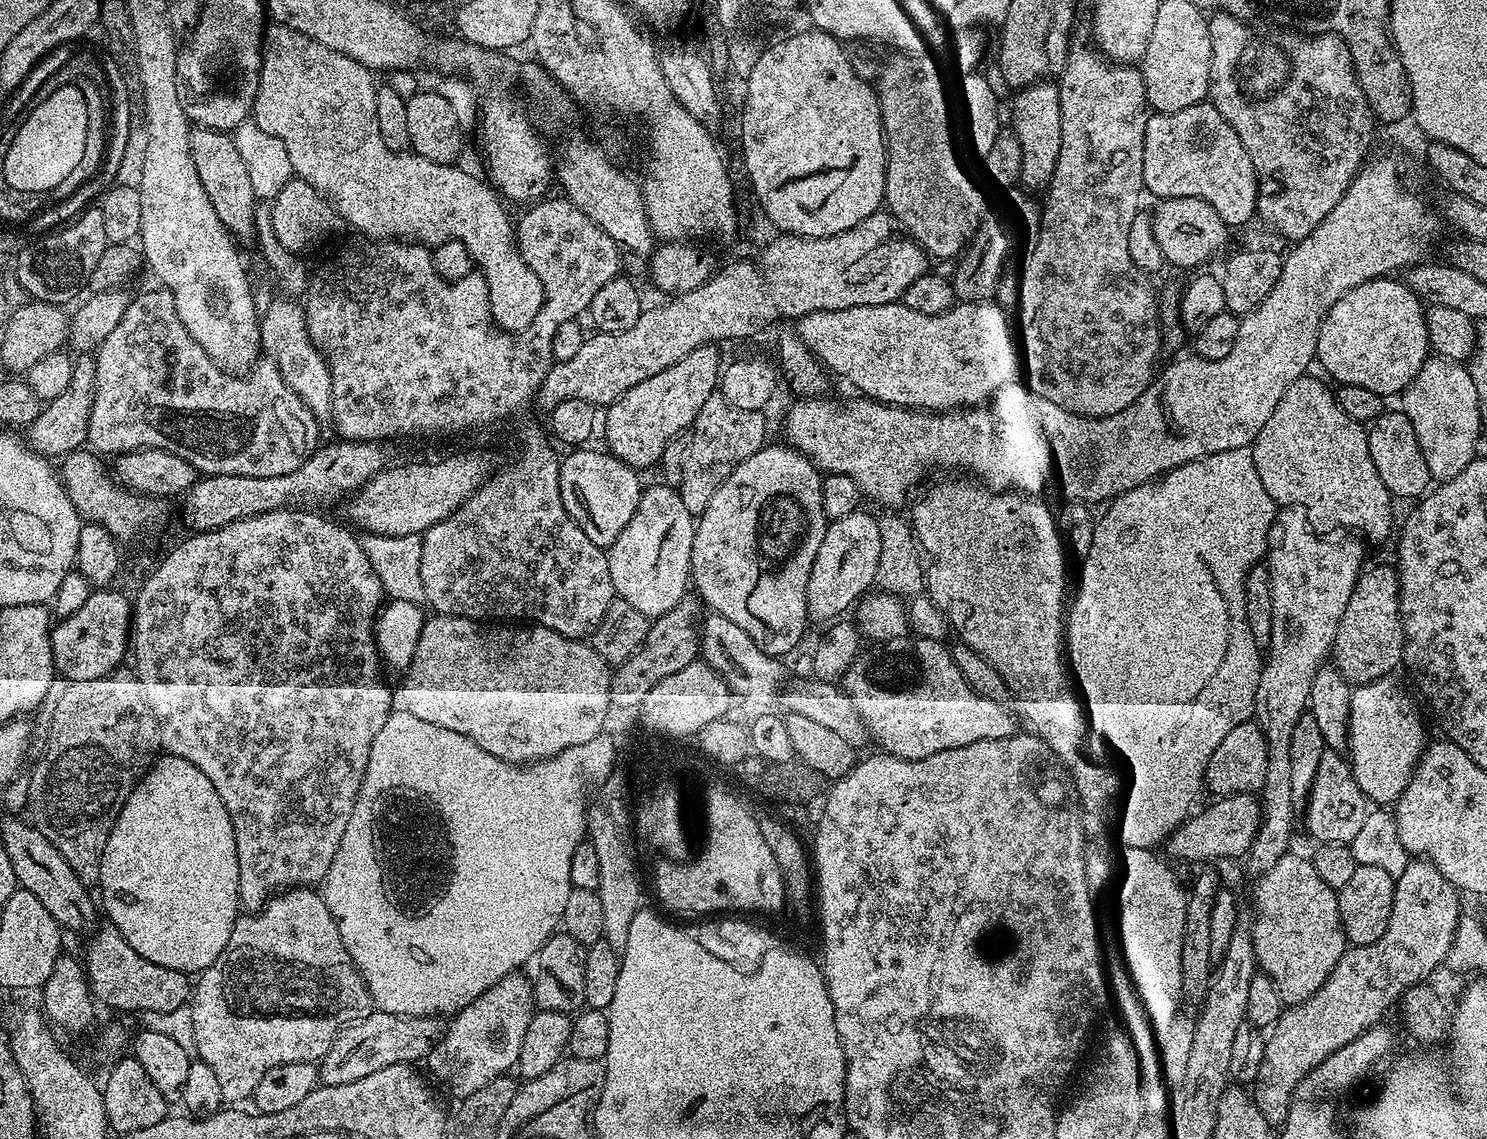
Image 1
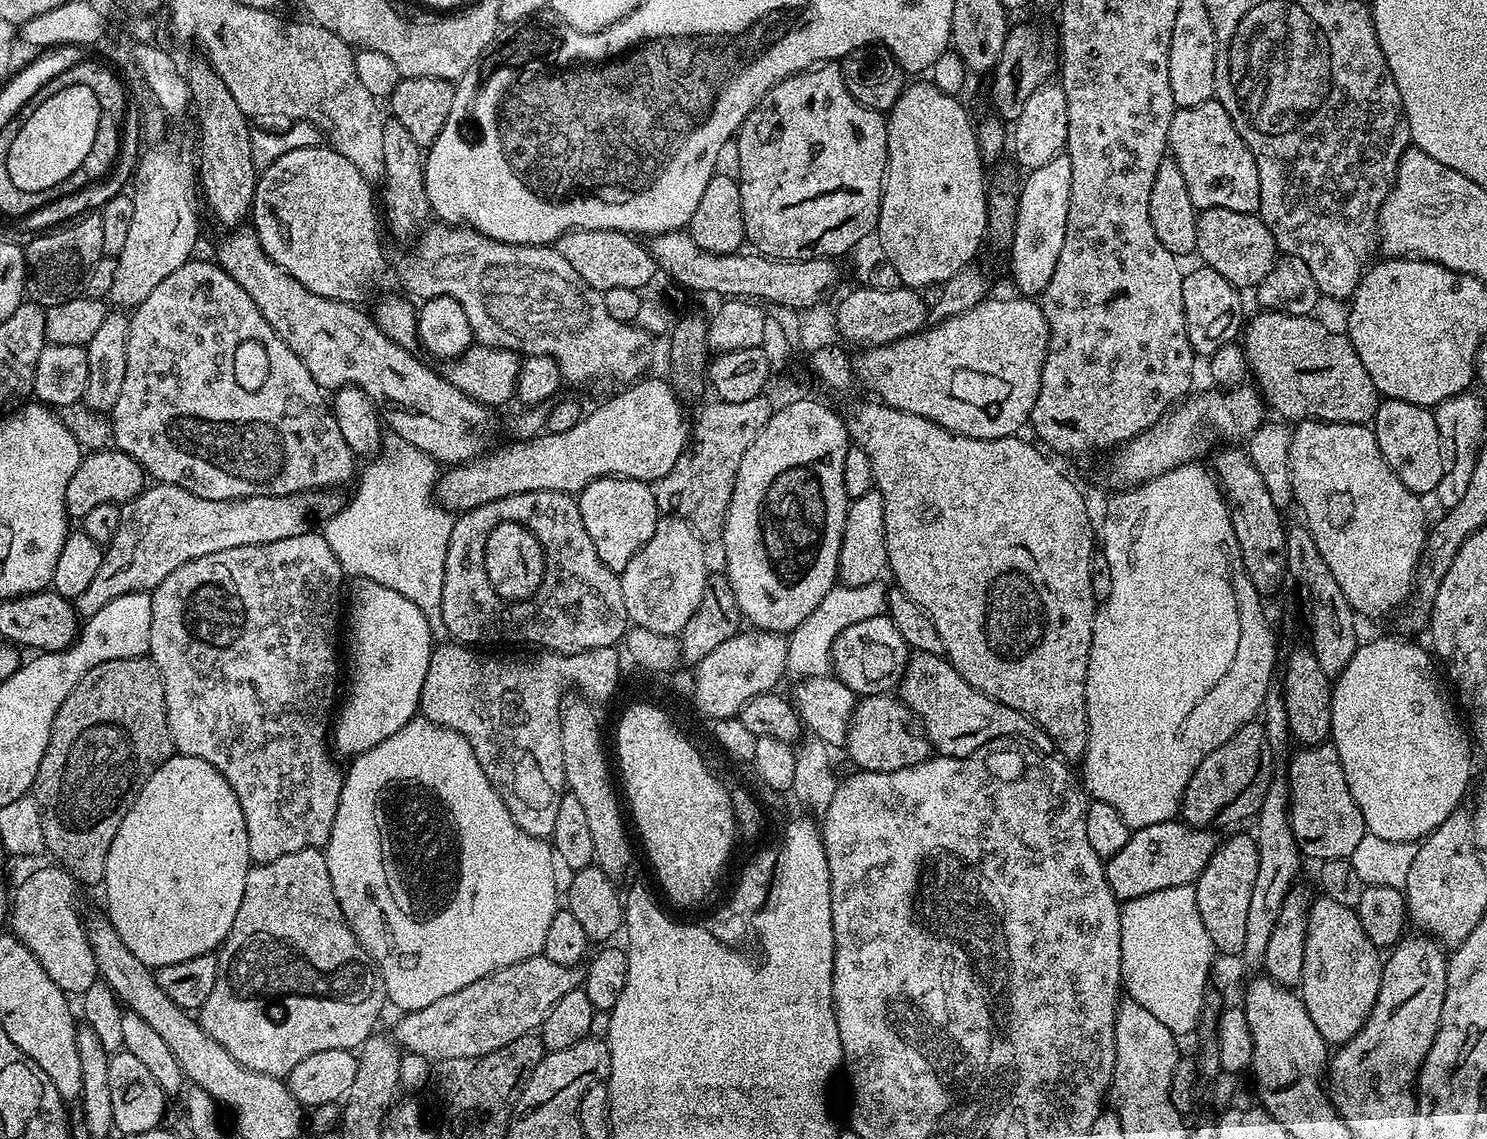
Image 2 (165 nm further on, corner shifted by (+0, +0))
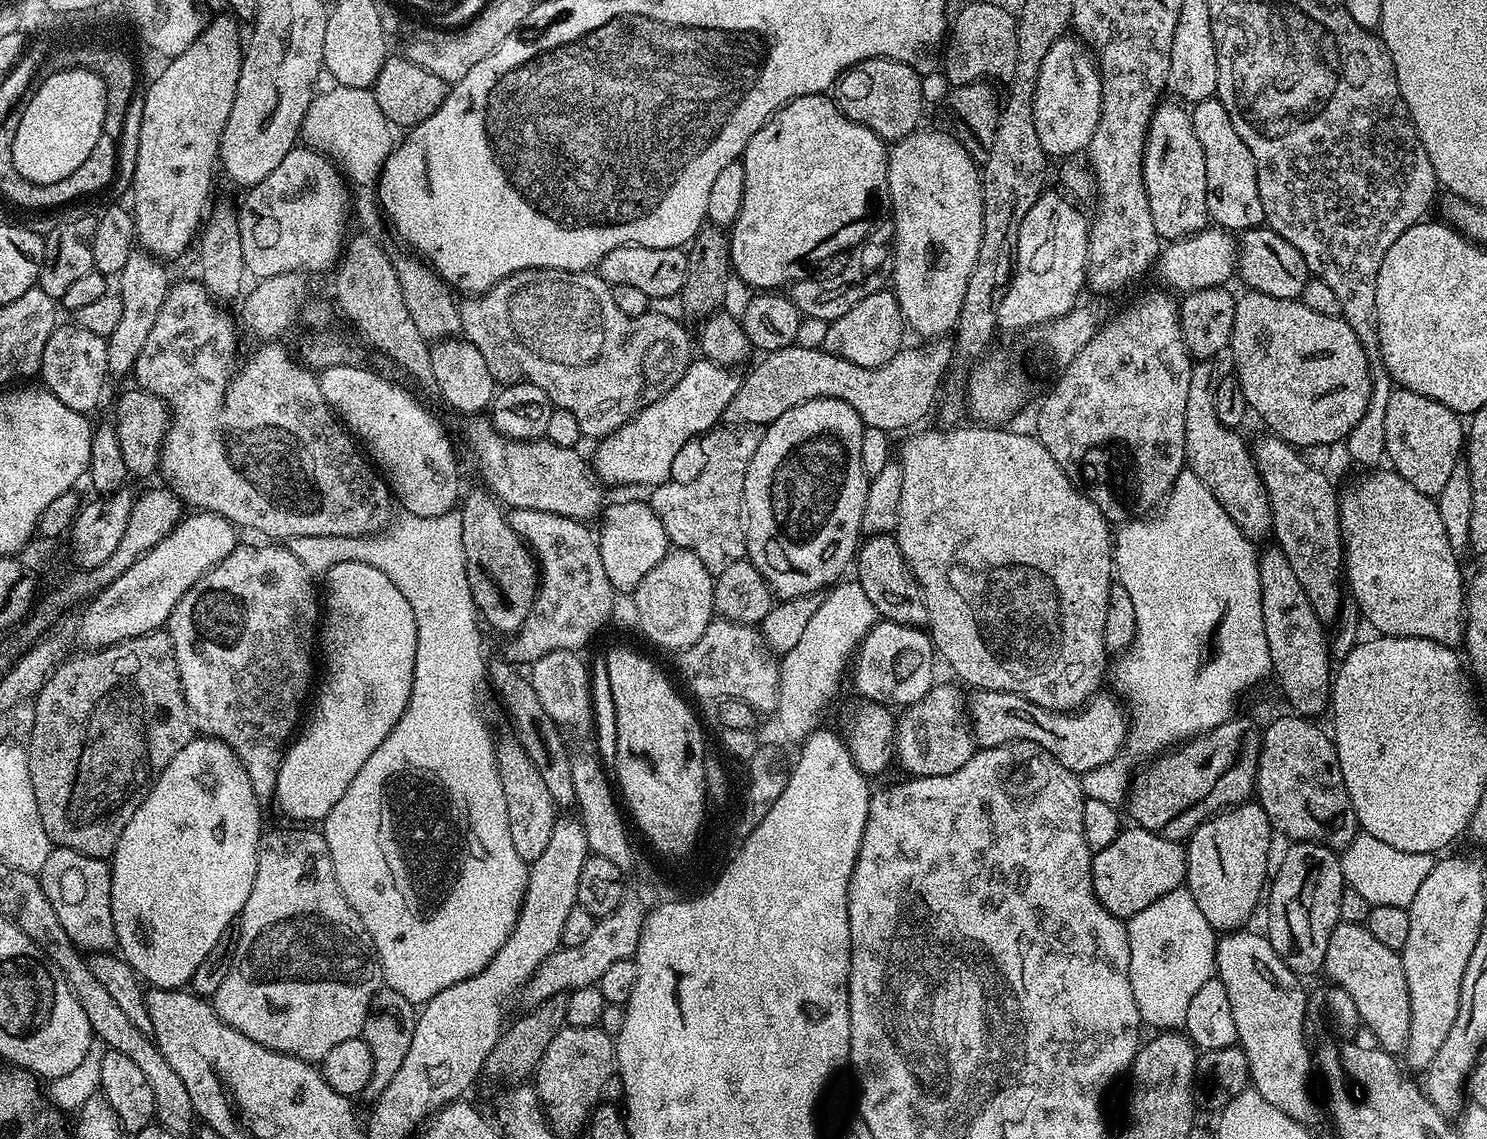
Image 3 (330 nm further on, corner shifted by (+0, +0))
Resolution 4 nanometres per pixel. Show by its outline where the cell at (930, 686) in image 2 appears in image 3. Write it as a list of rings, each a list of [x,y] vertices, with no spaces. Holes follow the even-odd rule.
[[[976,690],[971,694],[972,705],[967,705],[966,712],[970,717],[972,735],[980,748],[1034,738],[1036,744],[1058,758],[1062,766],[1083,774],[1117,759],[1121,755],[1120,748],[1122,752],[1128,739],[1130,720],[1115,695],[1097,694],[1074,712],[1048,712],[1014,693]]]

